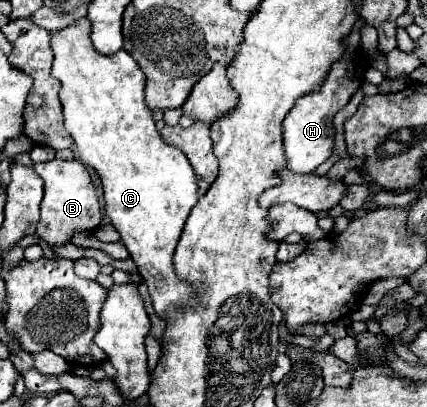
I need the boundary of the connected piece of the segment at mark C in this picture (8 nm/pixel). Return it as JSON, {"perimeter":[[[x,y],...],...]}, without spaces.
{"perimeter":[[[79,18],[67,28],[59,30],[51,38],[51,48],[55,54],[53,62],[53,76],[61,82],[61,104],[63,104],[63,116],[65,116],[65,130],[71,134],[75,142],[75,154],[77,158],[95,168],[101,176],[103,190],[105,190],[105,212],[111,220],[111,224],[119,230],[121,242],[127,246],[131,258],[135,260],[139,274],[143,276],[143,282],[149,288],[153,308],[159,316],[167,320],[167,308],[171,304],[175,306],[195,306],[195,292],[191,286],[177,278],[173,268],[173,252],[179,242],[179,236],[183,232],[185,220],[191,212],[191,208],[197,204],[197,180],[195,172],[187,160],[187,156],[161,140],[155,122],[151,118],[151,110],[145,104],[145,76],[141,68],[135,64],[135,60],[125,52],[119,50],[111,56],[99,54],[89,38],[91,20]]]}

